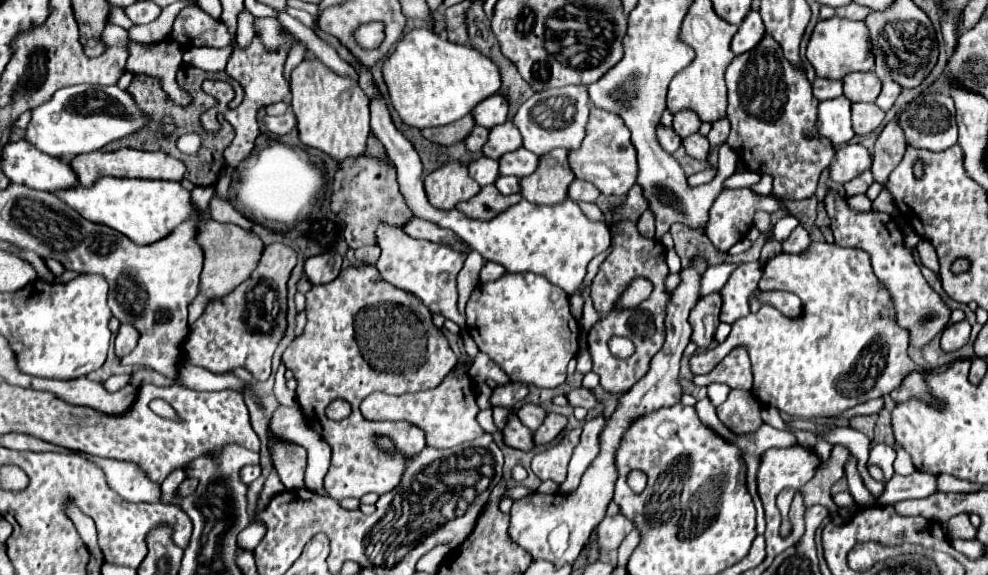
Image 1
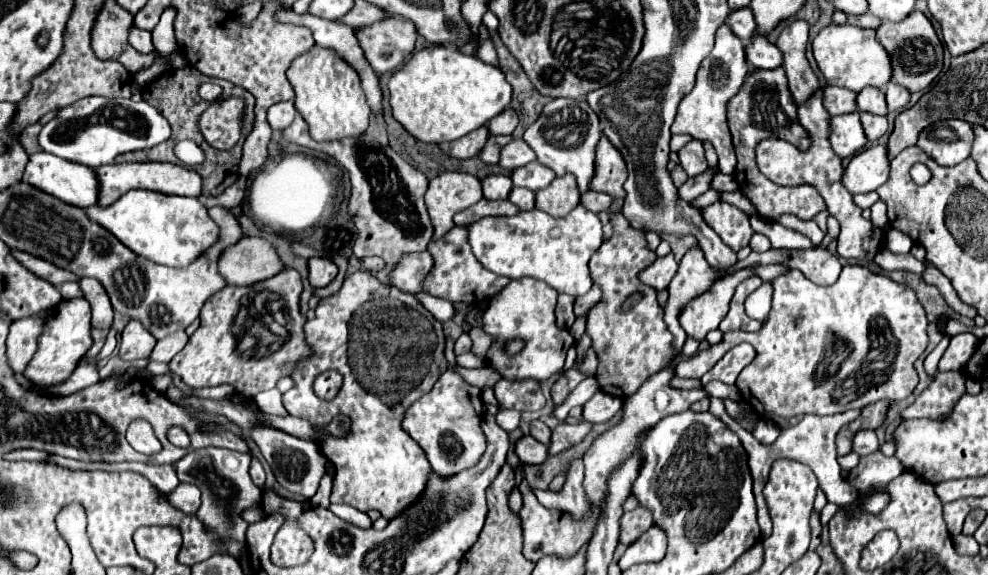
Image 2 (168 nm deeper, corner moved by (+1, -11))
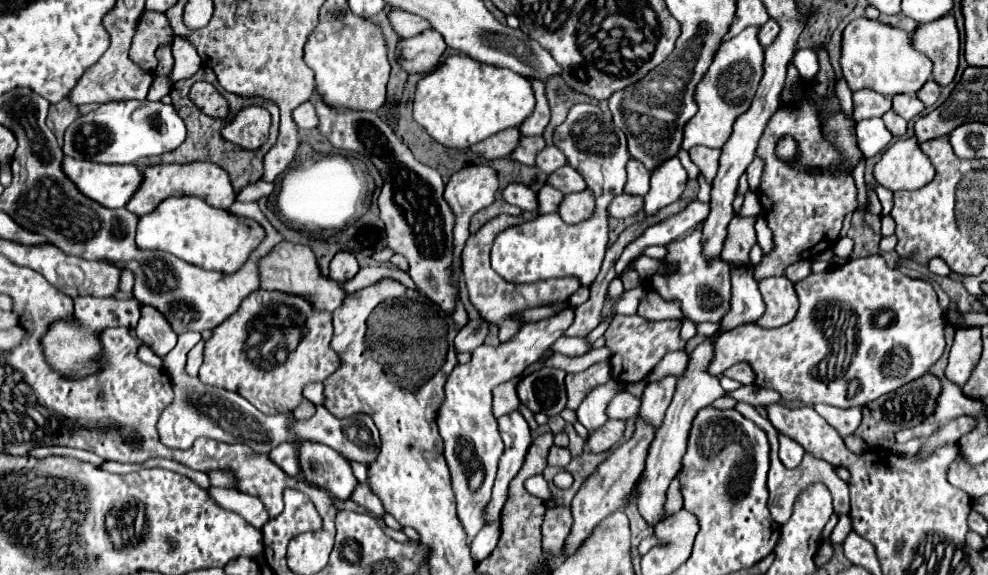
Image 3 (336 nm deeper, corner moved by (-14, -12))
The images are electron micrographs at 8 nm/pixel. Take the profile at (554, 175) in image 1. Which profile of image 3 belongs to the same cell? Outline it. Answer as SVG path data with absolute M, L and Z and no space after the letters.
M586 189L582 193L566 195L558 213L566 223L580 223L580 221L590 219L594 215L594 209L596 209L594 193L590 189Z

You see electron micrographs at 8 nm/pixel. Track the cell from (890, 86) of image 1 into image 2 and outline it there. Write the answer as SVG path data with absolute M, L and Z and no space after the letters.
M889 82L885 86L885 98L887 98L889 112L893 112L893 110L899 110L899 108L905 108L909 98L911 98L911 94L903 86L897 86L895 82Z

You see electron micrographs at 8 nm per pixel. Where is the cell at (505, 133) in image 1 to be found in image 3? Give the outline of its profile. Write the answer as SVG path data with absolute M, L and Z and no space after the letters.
M546 147L542 151L542 155L536 159L536 167L540 167L544 173L554 173L556 169L564 167L568 163L566 155L558 149L558 147Z

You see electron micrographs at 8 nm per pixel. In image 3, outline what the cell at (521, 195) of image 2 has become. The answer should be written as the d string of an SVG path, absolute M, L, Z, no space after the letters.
M544 185L544 187L538 191L540 213L552 213L552 211L558 211L562 199L564 199L564 193L562 193L562 191L554 189L552 185Z

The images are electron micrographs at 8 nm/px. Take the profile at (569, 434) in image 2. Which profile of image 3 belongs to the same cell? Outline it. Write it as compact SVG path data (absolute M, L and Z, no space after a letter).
M610 419L604 427L600 427L598 431L594 431L594 433L590 435L588 447L590 447L594 453L608 451L610 447L614 447L614 445L622 439L624 429L626 429L626 421L614 421L614 419Z

